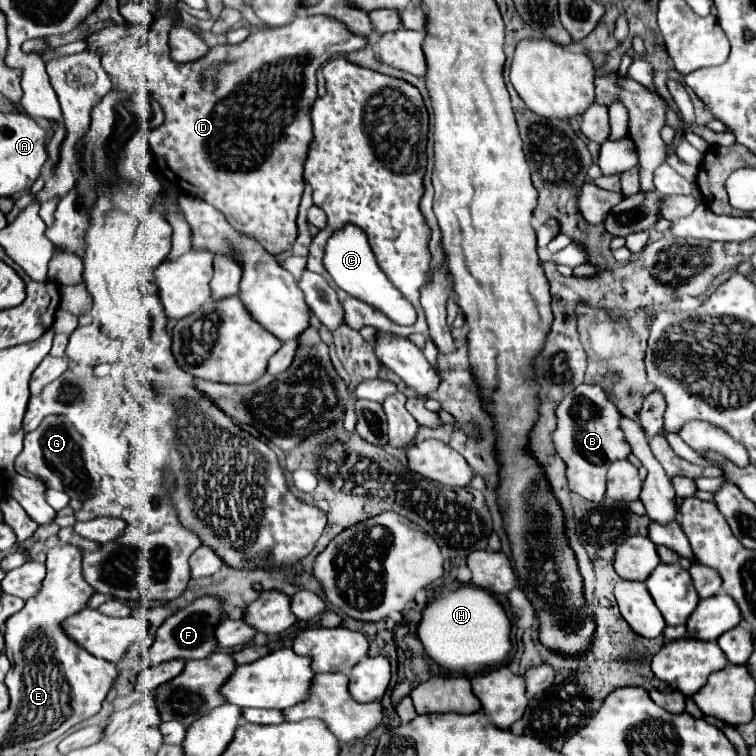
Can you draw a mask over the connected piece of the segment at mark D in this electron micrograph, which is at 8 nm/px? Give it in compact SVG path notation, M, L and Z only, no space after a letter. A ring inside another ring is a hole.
M300 14L296 16L288 26L282 26L282 28L264 28L264 30L256 30L252 32L244 42L232 46L232 44L220 44L220 46L214 46L208 50L208 54L196 62L188 62L188 64L178 64L178 62L172 62L170 54L168 54L168 32L172 28L172 20L168 16L160 16L160 18L154 18L154 22L148 26L148 28L138 28L138 26L130 26L130 24L108 26L99 32L92 34L87 38L87 48L90 50L98 50L102 52L102 66L104 70L111 76L115 89L115 80L121 77L121 73L124 73L118 65L118 59L121 53L126 53L126 56L130 57L130 64L136 64L139 61L137 53L154 53L154 68L146 68L144 70L144 78L146 78L146 86L150 90L150 94L154 96L154 100L158 100L158 104L162 106L164 114L166 114L166 120L162 126L154 128L150 132L150 146L152 146L152 152L156 156L156 162L160 166L160 170L164 174L174 174L178 176L180 180L188 182L188 188L186 192L196 196L196 198L202 198L206 200L208 204L212 204L216 210L220 210L226 220L230 222L230 226L234 230L238 230L240 234L246 234L250 238L254 238L256 242L260 242L270 254L276 256L276 250L290 250L294 240L296 240L296 214L298 214L298 204L300 204L300 196L302 196L302 190L304 190L304 180L302 180L302 170L304 170L304 160L308 156L308 146L312 142L312 120L310 120L310 108L316 100L316 70L320 68L322 62L328 60L328 56L334 56L334 54L340 54L340 52L354 52L354 50L360 50L362 46L366 46L366 38L362 36L354 36L350 34L342 22L334 20L334 18L326 18L326 16L308 16L308 14ZM224 60L230 60L230 66L226 66L224 70L224 78L220 78L218 82L218 88L214 92L208 92L202 88L200 84L200 72L216 62L224 62Z

